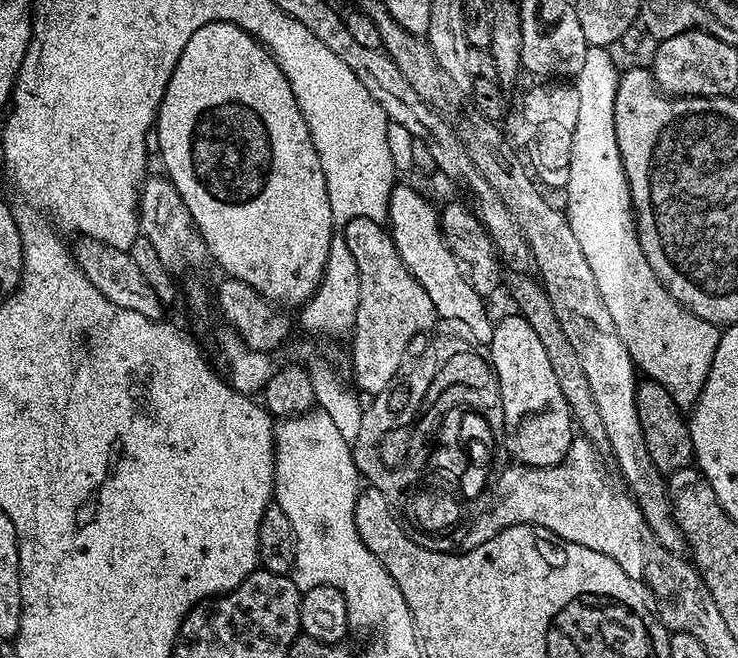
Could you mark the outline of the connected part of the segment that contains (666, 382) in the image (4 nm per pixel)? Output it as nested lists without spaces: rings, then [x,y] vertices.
[[[589,48],[585,66],[574,80],[579,95],[579,113],[574,129],[573,149],[570,150],[570,176],[566,187],[569,204],[566,204],[566,215],[578,243],[582,245],[582,254],[586,254],[590,271],[594,273],[594,282],[598,282],[598,294],[602,294],[602,302],[606,302],[606,310],[610,310],[614,326],[618,326],[618,334],[632,356],[632,363],[647,379],[656,380],[662,386],[666,386],[666,390],[670,390],[674,402],[678,402],[680,409],[688,410],[700,397],[700,391],[714,362],[714,350],[718,350],[721,329],[683,308],[665,290],[654,270],[650,270],[646,254],[642,254],[642,246],[636,233],[636,213],[632,211],[630,186],[614,134],[614,102],[618,71],[616,72],[616,64],[612,61],[610,53],[608,48],[601,48],[599,52],[593,52]]]

